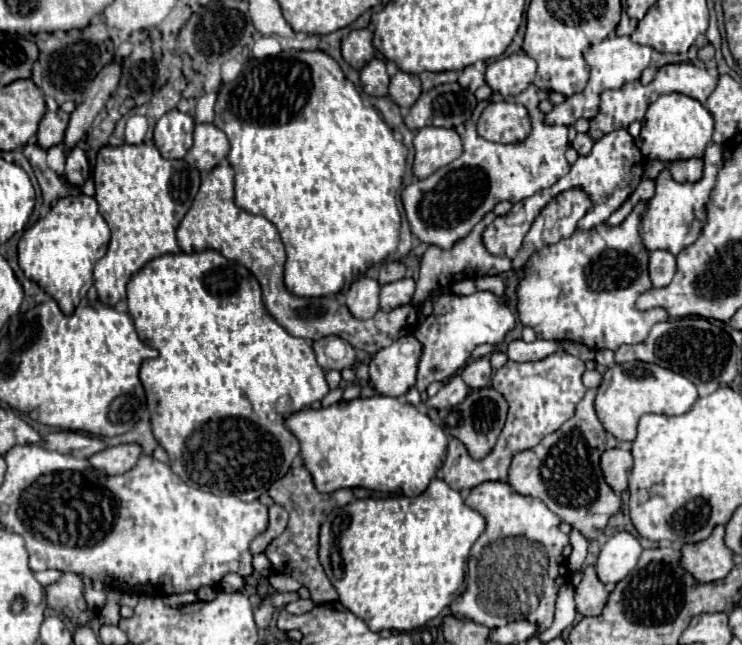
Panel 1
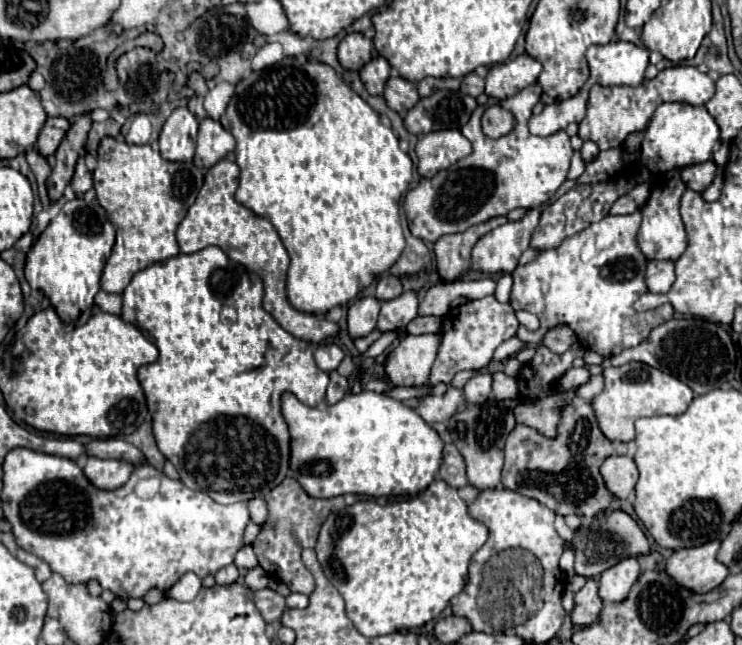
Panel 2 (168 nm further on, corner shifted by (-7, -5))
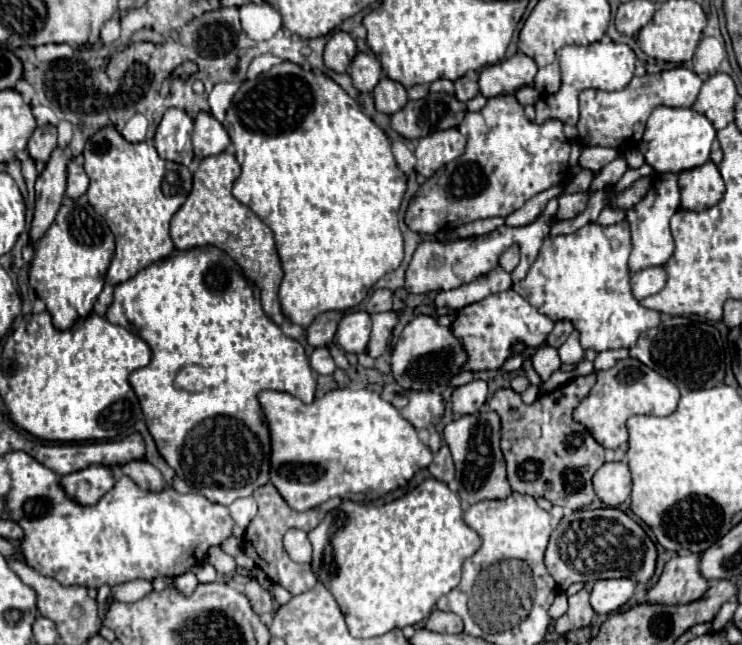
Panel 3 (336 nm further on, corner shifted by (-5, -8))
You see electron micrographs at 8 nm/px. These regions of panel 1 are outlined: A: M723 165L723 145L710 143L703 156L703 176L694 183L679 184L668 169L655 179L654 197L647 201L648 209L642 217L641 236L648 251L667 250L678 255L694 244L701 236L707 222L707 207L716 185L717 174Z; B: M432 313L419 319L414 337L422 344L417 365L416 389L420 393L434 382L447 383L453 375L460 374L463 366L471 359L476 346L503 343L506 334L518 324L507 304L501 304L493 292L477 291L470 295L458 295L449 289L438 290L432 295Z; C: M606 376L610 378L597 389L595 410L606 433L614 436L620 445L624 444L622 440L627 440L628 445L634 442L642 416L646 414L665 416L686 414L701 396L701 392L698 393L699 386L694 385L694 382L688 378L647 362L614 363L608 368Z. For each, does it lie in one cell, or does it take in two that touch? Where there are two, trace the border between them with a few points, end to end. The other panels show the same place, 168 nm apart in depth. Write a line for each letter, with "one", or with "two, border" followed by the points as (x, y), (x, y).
A: one
B: one
C: one

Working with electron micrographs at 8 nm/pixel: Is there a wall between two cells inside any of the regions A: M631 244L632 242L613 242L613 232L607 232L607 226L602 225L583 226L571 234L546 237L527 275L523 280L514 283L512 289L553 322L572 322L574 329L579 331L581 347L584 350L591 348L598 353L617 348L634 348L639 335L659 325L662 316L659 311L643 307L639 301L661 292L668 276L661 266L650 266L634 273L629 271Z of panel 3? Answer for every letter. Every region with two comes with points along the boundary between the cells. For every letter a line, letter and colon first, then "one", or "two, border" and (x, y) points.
A: two, border (632, 273), (630, 275), (632, 295), (638, 301)

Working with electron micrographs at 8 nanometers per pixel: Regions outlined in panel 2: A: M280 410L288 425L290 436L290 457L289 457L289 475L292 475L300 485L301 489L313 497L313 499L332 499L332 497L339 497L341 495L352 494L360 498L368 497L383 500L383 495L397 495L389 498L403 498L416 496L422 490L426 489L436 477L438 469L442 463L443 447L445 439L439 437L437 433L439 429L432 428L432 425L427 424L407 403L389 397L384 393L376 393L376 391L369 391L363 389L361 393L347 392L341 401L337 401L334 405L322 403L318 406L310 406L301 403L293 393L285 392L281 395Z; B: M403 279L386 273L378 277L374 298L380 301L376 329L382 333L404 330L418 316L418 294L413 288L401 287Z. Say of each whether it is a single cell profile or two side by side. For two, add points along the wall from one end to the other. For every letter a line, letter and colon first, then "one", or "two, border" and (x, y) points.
A: one
B: two, border (405, 287), (400, 295), (380, 302)

